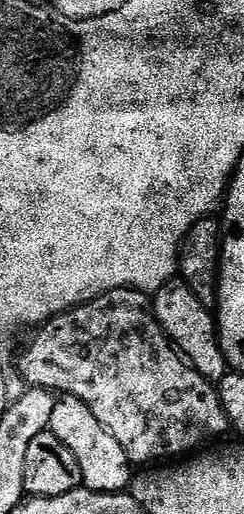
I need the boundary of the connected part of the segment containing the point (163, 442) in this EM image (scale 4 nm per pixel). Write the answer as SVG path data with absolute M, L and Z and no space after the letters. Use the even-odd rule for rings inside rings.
M113 290L75 310L56 315L31 334L34 335L26 351L16 358L16 366L18 362L18 370L27 382L25 385L84 400L84 404L92 408L92 416L116 436L116 444L124 448L135 467L189 455L201 447L198 446L201 442L210 442L227 433L226 413L220 404L217 385L204 380L174 349L154 314L151 299L141 290Z

